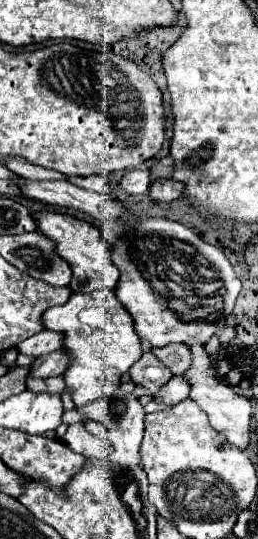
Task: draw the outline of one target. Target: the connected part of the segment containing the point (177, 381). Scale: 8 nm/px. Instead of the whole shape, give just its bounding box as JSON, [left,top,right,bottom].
[158,375,190,405]

